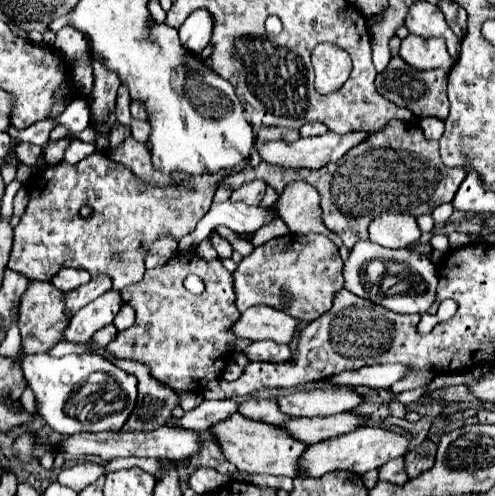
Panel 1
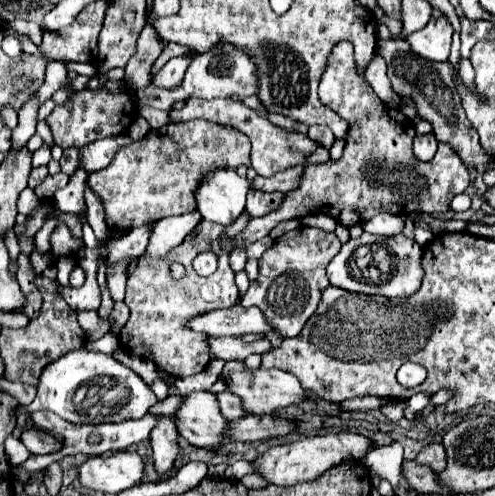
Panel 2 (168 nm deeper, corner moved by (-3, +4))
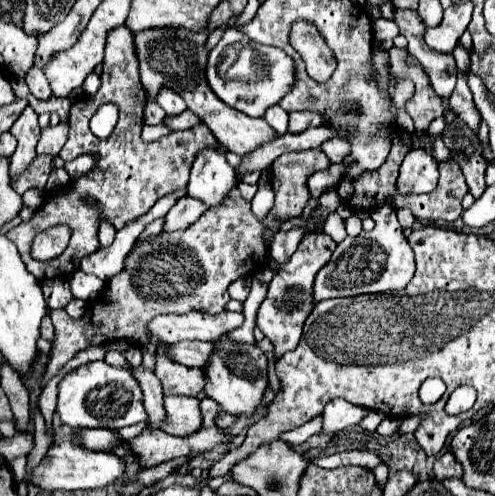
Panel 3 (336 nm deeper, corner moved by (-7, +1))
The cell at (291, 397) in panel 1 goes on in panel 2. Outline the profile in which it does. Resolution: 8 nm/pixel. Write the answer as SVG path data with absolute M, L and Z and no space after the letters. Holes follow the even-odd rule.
M231 360L223 366L221 376L227 382L227 390L241 398L241 406L247 414L273 414L273 410L297 404L305 400L299 380L283 370L249 370L243 360Z

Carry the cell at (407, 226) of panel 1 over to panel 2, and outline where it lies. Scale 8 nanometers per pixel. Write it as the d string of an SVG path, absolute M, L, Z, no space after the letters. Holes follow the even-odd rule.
M377 214L375 218L363 224L363 230L371 234L381 234L381 236L395 236L403 232L403 226L405 226L403 214Z

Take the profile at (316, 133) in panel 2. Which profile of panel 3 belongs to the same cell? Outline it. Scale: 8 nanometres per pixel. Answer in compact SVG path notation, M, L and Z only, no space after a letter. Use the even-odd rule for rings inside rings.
M327 139L321 149L325 151L325 155L331 159L331 163L341 163L343 157L349 153L349 145L343 139Z

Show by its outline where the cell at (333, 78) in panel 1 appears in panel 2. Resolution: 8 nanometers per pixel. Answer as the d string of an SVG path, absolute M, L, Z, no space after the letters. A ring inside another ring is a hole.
M339 42L333 48L329 66L319 84L319 98L325 106L351 124L341 160L333 164L327 162L319 166L307 166L301 186L287 194L281 208L267 216L253 218L249 226L235 238L239 248L247 248L255 240L261 240L279 222L317 212L329 214L345 226L363 224L379 212L445 214L451 210L449 204L453 196L465 192L469 186L467 166L447 144L439 144L439 150L431 162L415 160L411 150L415 138L411 120L405 118L401 110L387 108L379 100L355 64L351 42Z

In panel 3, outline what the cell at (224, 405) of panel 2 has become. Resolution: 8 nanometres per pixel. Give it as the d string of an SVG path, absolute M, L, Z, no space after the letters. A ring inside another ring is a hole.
M203 397L201 399L201 413L203 413L203 427L215 425L215 419L221 413L221 405L217 401L213 401L211 397Z

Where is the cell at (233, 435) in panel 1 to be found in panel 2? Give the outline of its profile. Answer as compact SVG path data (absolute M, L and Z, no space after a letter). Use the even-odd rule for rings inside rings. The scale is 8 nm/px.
M191 392L191 394L187 394L173 416L175 416L179 436L183 436L189 444L193 444L197 448L207 446L211 450L219 448L219 442L223 440L223 432L227 428L227 420L219 412L219 404L217 404L215 394L211 394L211 392Z

